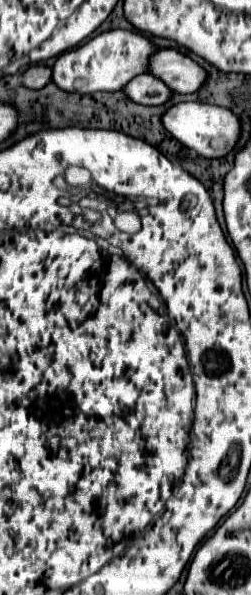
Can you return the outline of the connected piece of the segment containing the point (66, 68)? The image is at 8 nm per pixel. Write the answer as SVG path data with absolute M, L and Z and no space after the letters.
M111 29L105 31L81 47L65 51L59 55L53 67L53 83L63 91L77 93L95 93L95 91L121 91L133 77L149 71L149 57L157 47L137 31Z

